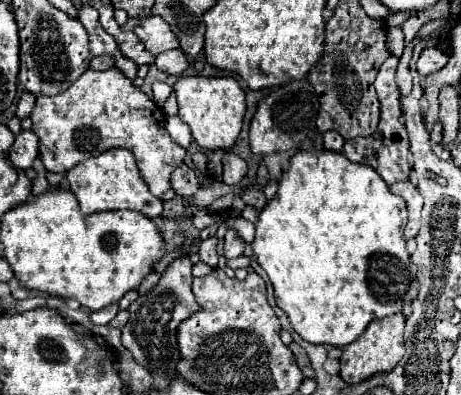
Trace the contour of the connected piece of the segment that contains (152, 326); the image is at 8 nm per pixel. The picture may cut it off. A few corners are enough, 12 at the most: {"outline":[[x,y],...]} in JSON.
{"outline":[[174,261],[130,305],[122,345],[176,377],[178,325],[198,311],[192,263]]}

